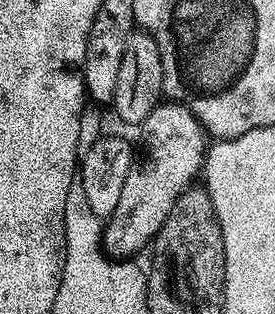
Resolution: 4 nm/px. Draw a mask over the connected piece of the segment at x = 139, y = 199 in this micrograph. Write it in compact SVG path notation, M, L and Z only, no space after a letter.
M160 102L149 118L138 125L137 132L137 159L125 178L117 210L106 217L103 230L106 247L119 258L134 257L134 252L154 241L177 198L194 185L191 183L195 179L200 179L209 149L209 136L204 126L184 104L178 102Z

